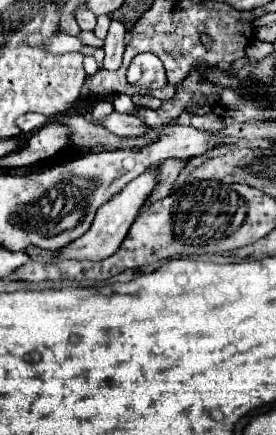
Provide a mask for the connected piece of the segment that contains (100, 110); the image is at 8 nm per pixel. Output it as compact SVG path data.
M105 100L97 101L91 112L93 122L95 122L95 120L99 120L99 118L103 118L103 116L107 116L107 114L111 114L113 110L114 108L112 103Z

